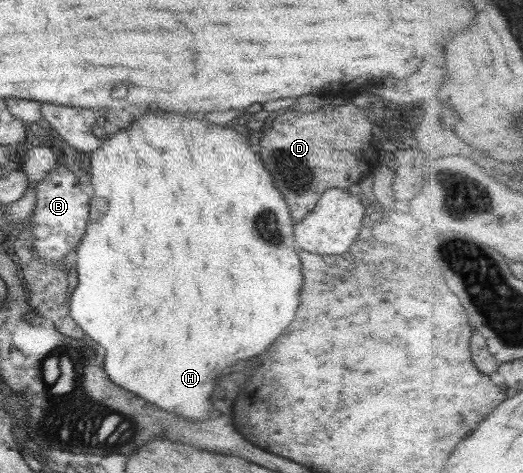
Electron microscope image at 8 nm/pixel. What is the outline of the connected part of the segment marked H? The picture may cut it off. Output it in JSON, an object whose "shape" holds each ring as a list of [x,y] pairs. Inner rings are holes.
{"shape":[[[157,111],[141,115],[125,129],[111,129],[111,136],[101,139],[102,144],[88,154],[89,211],[83,237],[75,249],[78,283],[71,293],[69,315],[85,336],[89,336],[99,347],[103,347],[104,357],[99,360],[102,370],[114,384],[163,411],[182,416],[193,423],[211,422],[220,415],[213,404],[207,401],[215,387],[217,375],[225,367],[235,365],[237,361],[263,353],[281,335],[281,331],[289,325],[289,321],[295,315],[299,289],[303,283],[301,265],[297,253],[293,251],[297,245],[291,235],[291,225],[294,223],[289,219],[287,204],[284,199],[281,201],[281,194],[271,185],[271,177],[263,169],[263,164],[247,137],[248,132],[241,129],[239,124],[237,127],[217,127],[211,123],[199,123],[197,119],[185,119],[177,115],[171,115],[167,123],[163,123],[163,111]],[[259,211],[261,211],[261,229],[255,229],[253,223]]]}

